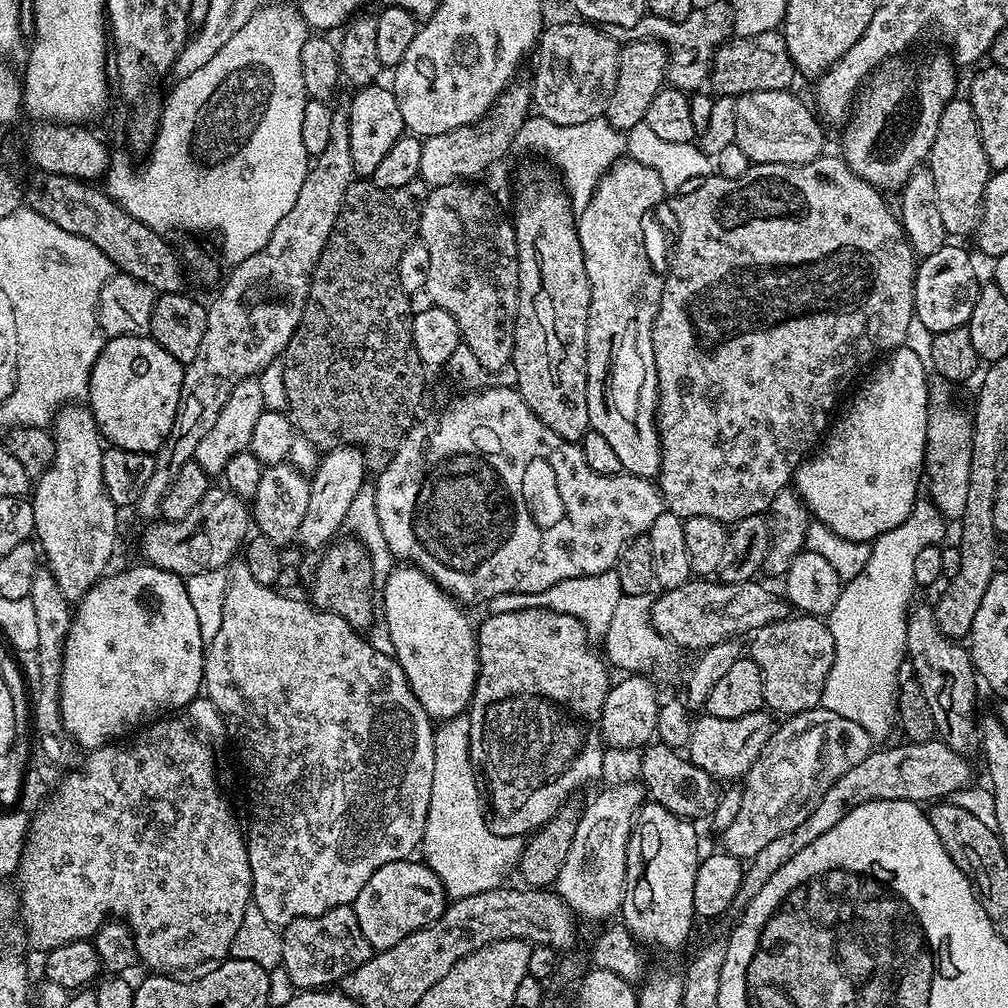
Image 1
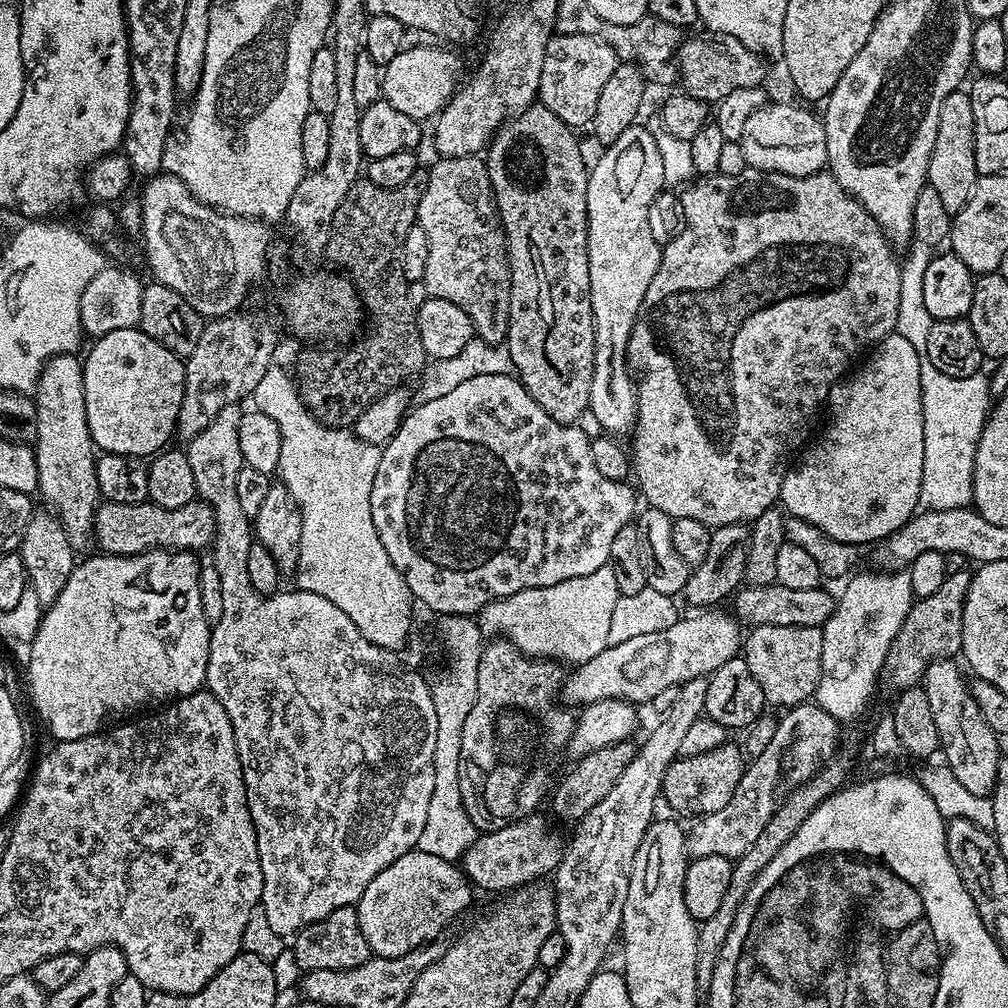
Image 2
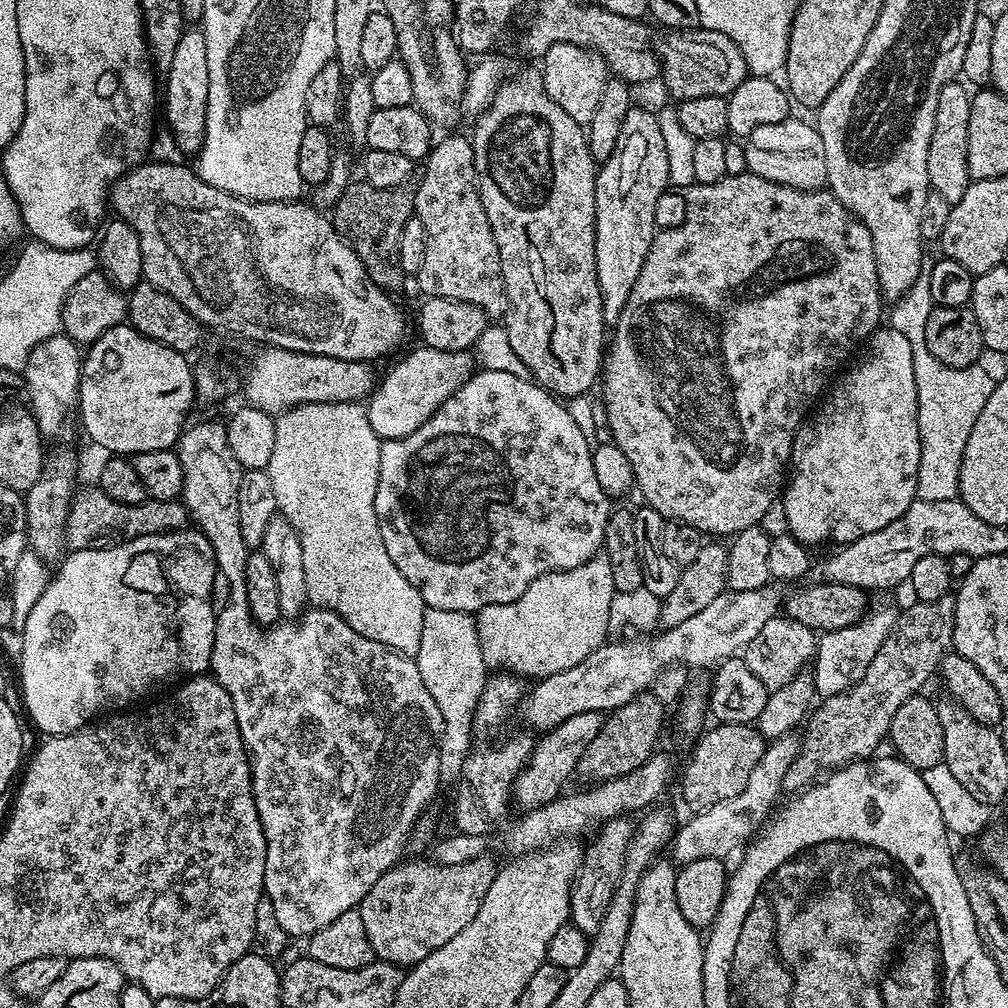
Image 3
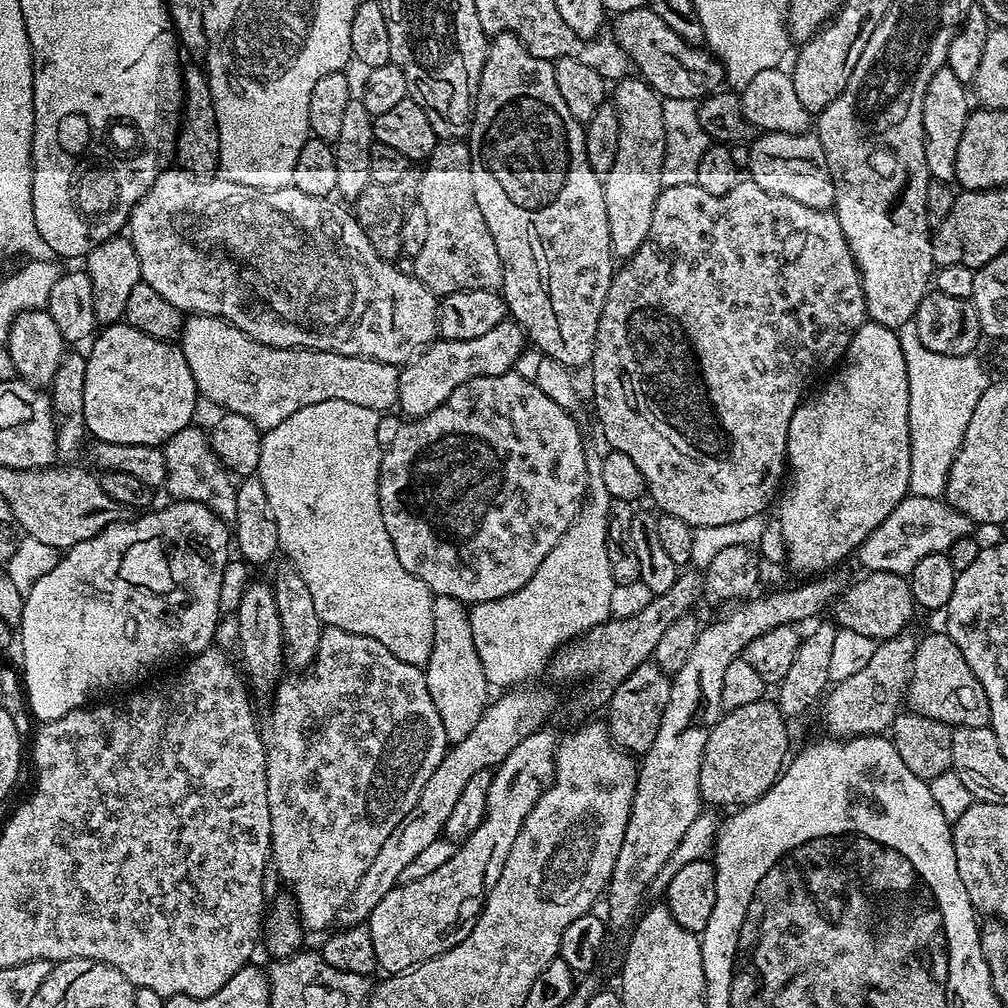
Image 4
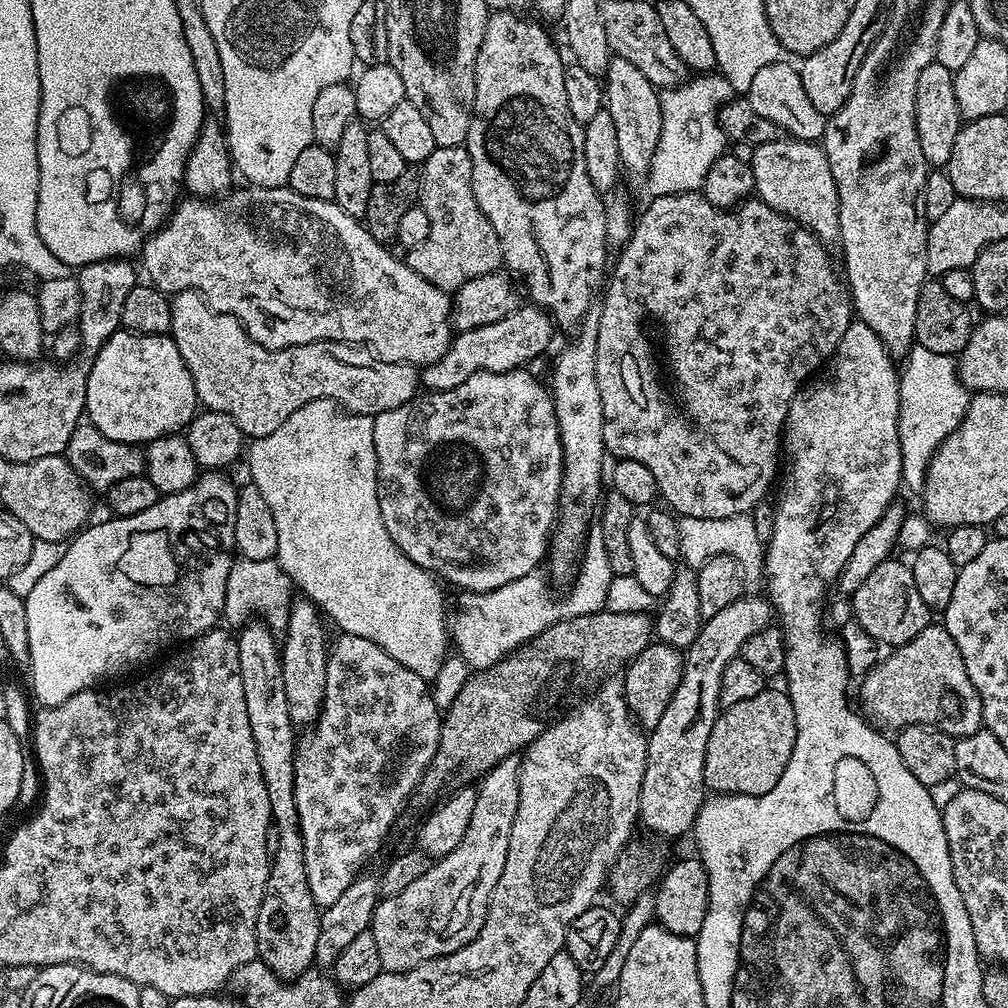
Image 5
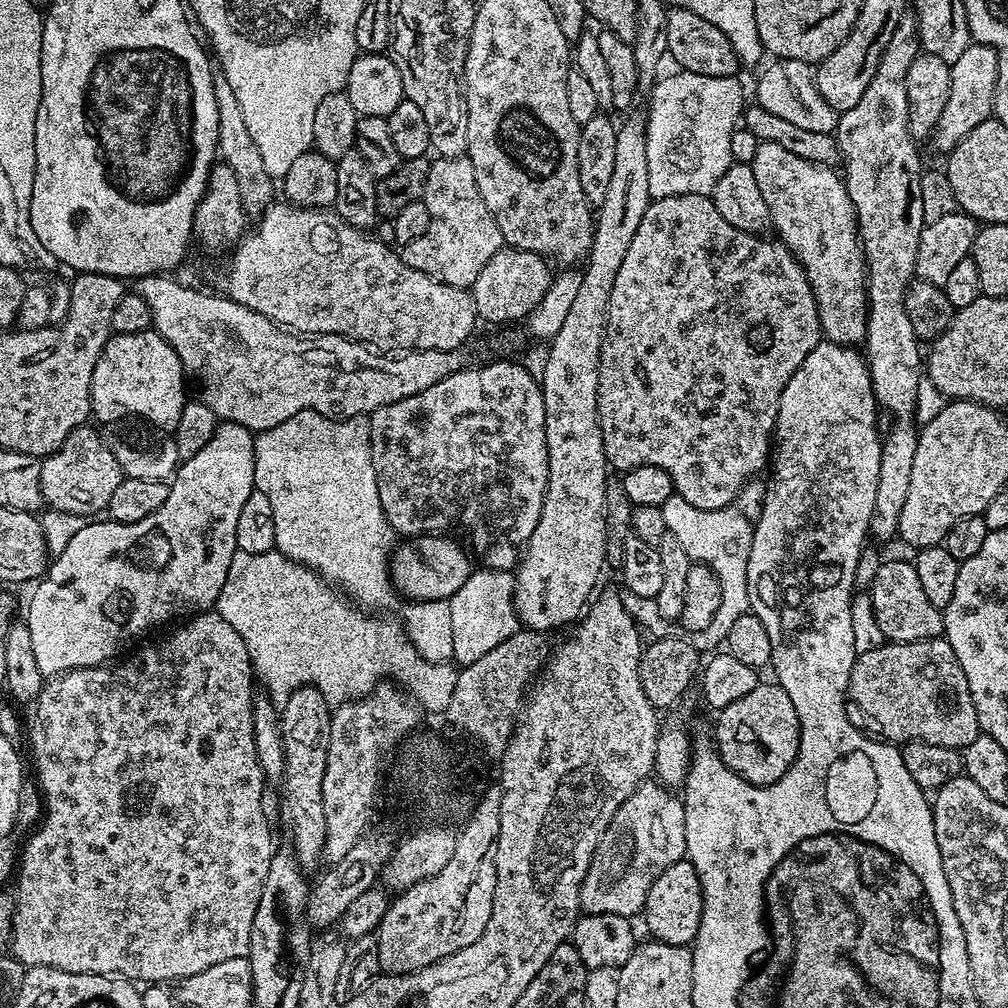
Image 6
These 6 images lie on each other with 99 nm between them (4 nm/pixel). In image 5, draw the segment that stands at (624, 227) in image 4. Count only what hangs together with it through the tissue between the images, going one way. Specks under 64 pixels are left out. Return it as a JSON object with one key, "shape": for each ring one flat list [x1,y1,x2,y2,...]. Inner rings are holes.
{"shape":[[613,56,608,63,608,72,602,78,604,90,604,108,614,118,614,127,618,133,618,154,620,155,621,169,626,173,626,180,629,180,636,188,645,187,648,171,654,158,654,150,658,150,658,138,662,134,662,106,660,105,660,92,638,70,638,66,626,62,626,58]]}

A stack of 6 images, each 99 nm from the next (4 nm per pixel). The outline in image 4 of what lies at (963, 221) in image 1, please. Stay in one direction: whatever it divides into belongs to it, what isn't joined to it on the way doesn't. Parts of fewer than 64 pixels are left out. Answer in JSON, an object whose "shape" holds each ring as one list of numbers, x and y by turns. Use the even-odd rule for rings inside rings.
{"shape":[[942,67,930,86,926,86,926,98,922,98,922,126,924,127,924,145,926,146,926,166,932,180,955,181,956,163,958,162,958,142,962,142,962,130,966,122,970,105,969,89,954,75,954,70]]}

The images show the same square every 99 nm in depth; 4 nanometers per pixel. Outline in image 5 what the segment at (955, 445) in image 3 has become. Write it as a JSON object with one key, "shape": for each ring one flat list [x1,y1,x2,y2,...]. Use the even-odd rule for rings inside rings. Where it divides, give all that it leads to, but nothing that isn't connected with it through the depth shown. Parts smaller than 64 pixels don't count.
{"shape":[[913,343,908,355,903,357,902,367,898,372,900,382,900,401,898,402,898,446,902,450,902,470,900,478,903,487,916,494,923,493,926,474,938,446,958,427,968,409,970,390,960,380,958,364,953,357,946,354,934,354,926,346]]}

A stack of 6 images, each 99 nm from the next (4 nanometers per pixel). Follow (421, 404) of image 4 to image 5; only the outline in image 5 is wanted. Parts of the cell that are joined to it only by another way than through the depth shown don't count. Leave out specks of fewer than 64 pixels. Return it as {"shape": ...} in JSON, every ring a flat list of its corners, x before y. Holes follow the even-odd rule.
{"shape":[[533,304,519,305,514,311,498,322,475,327,457,333,447,348,446,354,433,364,425,365,420,382,429,391,454,389,466,382,470,374,480,372,508,372,523,367,526,362,538,357,552,340,554,322,551,315]]}

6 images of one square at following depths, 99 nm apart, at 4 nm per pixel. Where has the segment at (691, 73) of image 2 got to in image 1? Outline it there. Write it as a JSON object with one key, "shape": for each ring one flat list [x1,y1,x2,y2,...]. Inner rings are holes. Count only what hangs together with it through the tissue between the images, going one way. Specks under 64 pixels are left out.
{"shape":[[783,31,754,34,753,36,736,36,724,41,712,59,710,88,716,96,745,96,762,90,791,89,792,79,797,79,796,63,790,58,790,50,784,41]]}

